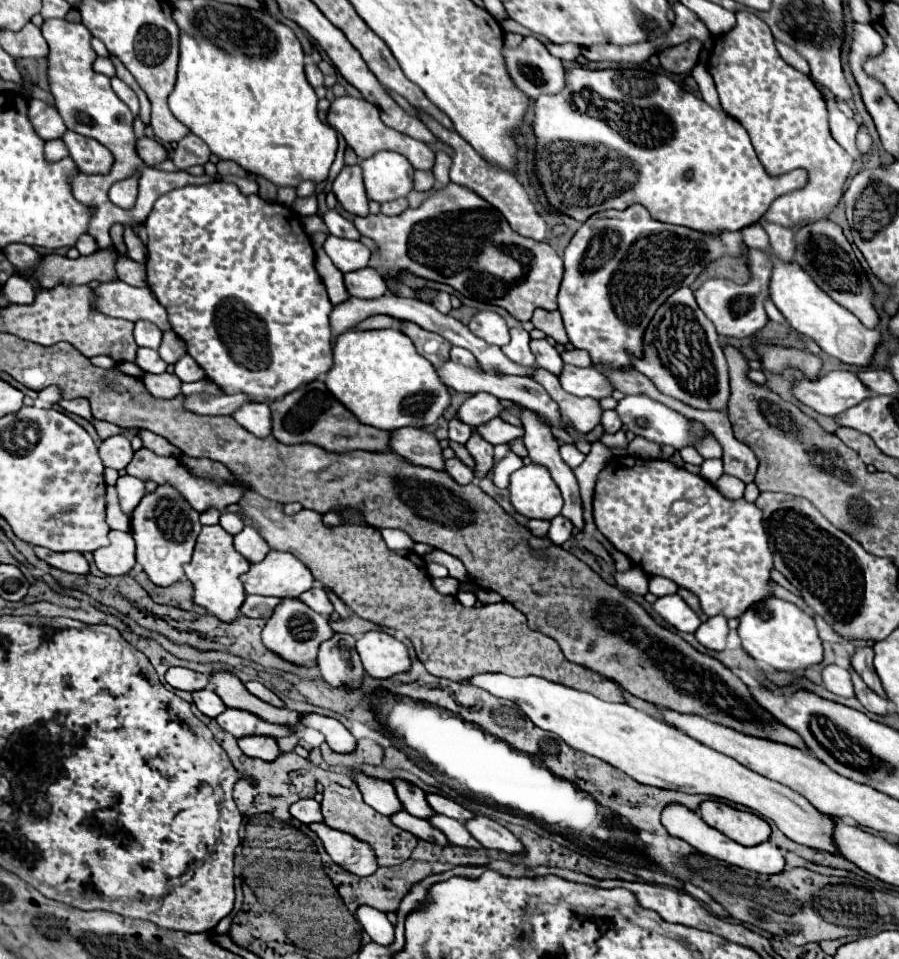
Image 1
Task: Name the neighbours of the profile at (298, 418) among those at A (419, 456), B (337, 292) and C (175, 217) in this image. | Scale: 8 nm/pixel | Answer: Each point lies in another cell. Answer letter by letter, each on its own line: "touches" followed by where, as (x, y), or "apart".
A: touches (387, 441)
B: apart
C: touches (295, 389)

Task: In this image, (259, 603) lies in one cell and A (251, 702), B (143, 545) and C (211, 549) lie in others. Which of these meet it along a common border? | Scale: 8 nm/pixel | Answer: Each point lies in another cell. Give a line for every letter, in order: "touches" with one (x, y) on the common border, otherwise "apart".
A: apart
B: apart
C: touches (242, 605)

